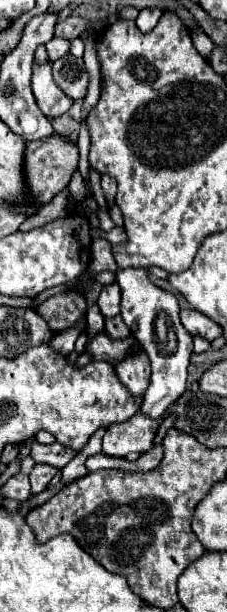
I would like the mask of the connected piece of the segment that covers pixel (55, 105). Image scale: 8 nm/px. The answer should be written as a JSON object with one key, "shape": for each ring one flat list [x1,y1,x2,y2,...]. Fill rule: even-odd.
{"shape":[[51,63,33,65,33,95,45,117,59,117,67,113,73,101,55,85,51,77]]}

